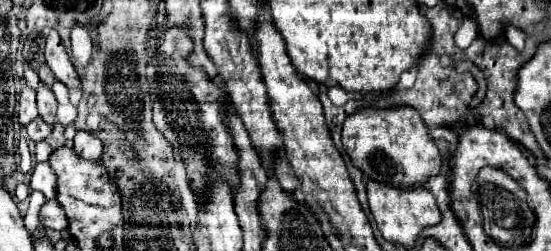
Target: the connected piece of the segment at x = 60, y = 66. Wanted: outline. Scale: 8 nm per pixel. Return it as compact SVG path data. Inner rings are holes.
M47 30L47 36L45 36L45 60L47 64L51 66L53 74L57 80L61 80L63 84L67 84L69 90L79 90L79 76L61 44L61 38L57 34L57 30Z

